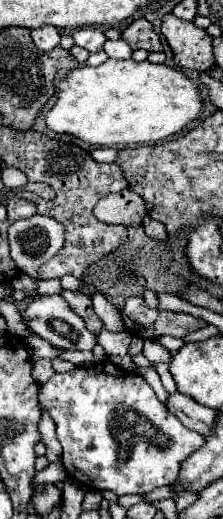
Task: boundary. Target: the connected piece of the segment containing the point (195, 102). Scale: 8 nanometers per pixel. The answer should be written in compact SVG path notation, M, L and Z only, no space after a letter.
M105 60L97 68L81 66L61 80L59 98L47 114L53 132L67 132L97 146L157 144L181 134L187 124L203 114L203 98L193 80L181 70L149 60Z

